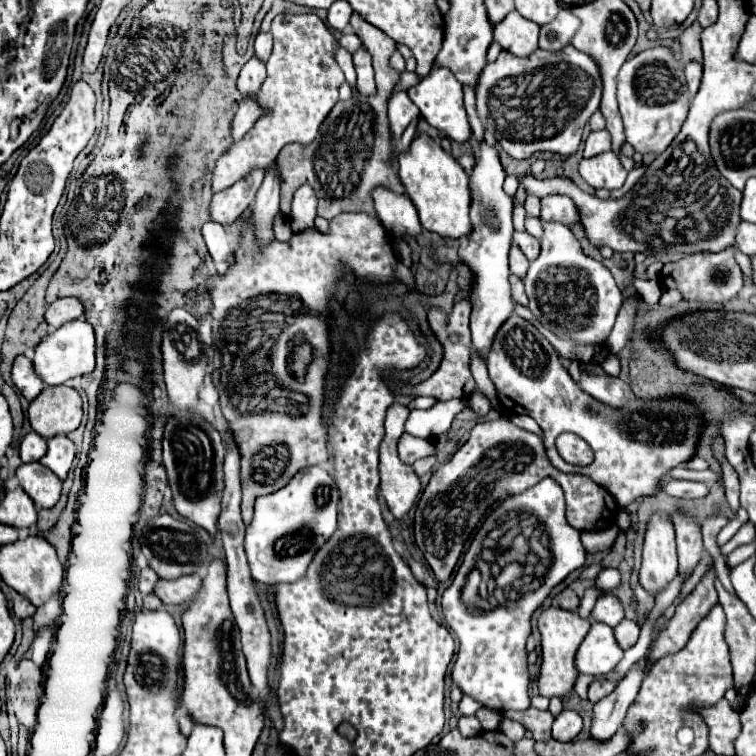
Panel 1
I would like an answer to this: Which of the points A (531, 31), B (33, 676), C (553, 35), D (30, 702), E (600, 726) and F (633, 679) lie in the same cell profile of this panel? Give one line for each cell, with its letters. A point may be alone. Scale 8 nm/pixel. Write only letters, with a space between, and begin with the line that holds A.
A
B D
C
E F

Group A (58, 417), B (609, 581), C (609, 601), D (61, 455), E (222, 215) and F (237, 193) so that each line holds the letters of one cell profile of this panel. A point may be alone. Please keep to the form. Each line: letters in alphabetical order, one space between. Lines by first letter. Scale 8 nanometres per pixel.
A
B
C
D
E F

